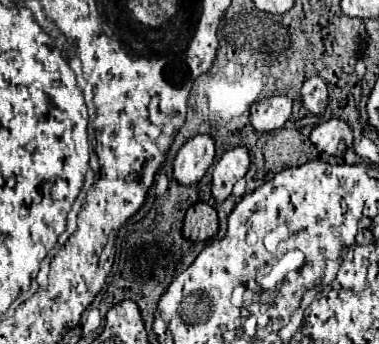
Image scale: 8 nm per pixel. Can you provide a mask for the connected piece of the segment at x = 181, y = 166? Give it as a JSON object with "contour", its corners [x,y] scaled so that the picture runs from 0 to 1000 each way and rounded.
{"contour":[[[544,390],[501,401],[464,448],[454,477],[454,512],[480,541],[528,529],[554,477],[565,471],[565,407]]]}

